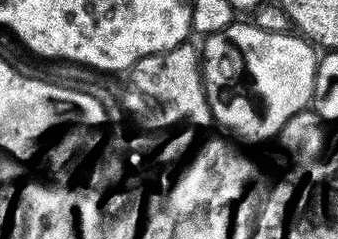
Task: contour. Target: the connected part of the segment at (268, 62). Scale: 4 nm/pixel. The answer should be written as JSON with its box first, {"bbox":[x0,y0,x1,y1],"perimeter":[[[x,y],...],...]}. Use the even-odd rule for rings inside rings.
{"bbox":[201,21,317,143],"perimeter":[[[236,21],[230,23],[228,27],[223,31],[217,31],[212,35],[206,36],[202,40],[203,51],[201,47],[201,63],[203,59],[203,75],[201,71],[201,86],[203,88],[204,96],[208,103],[208,109],[210,111],[210,118],[216,123],[219,122],[221,126],[228,127],[233,134],[239,139],[248,139],[251,143],[259,143],[262,139],[271,139],[282,132],[284,124],[289,121],[289,117],[293,117],[298,111],[304,110],[312,102],[313,94],[315,92],[315,69],[317,66],[317,51],[314,46],[308,40],[304,39],[302,35],[298,33],[288,33],[282,31],[281,33],[273,33],[272,31],[266,31],[260,27],[256,27],[254,22]]]}

